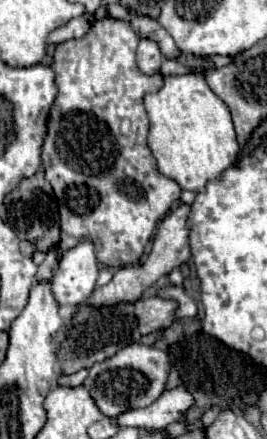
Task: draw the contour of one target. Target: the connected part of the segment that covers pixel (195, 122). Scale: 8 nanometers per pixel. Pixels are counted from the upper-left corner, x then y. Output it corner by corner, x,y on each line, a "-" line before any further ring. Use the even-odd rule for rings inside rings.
204,68
182,76
162,76
164,86
144,96
150,118
148,146
158,170
172,178
182,190
202,192
218,172
224,172
238,158
240,146
228,106
210,90

